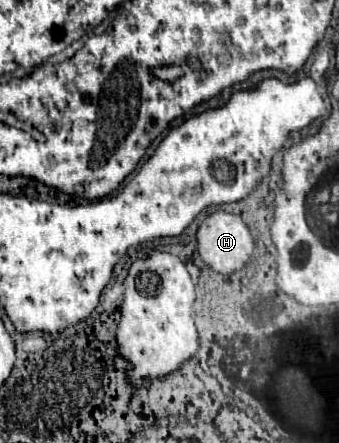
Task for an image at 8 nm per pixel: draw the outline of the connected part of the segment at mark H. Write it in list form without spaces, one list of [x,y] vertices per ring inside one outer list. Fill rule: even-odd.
[[[219,210],[219,212],[209,214],[199,224],[199,228],[197,228],[197,250],[199,250],[201,260],[209,268],[213,268],[215,272],[221,272],[221,274],[231,274],[231,272],[237,272],[239,268],[243,268],[245,262],[249,260],[249,256],[253,252],[253,236],[239,216]]]

